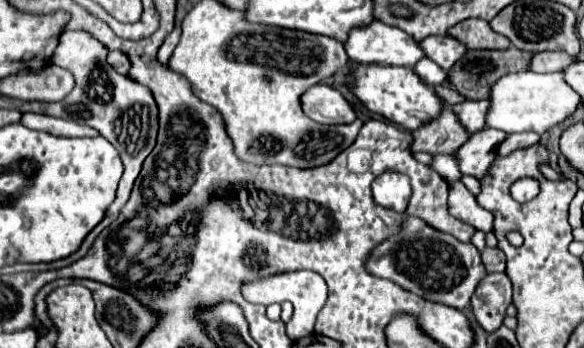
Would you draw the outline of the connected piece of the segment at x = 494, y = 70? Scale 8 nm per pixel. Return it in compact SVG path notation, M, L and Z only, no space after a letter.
M507 48L507 50L467 50L457 66L453 66L449 74L451 86L469 100L481 100L489 96L489 86L501 78L501 74L521 72L527 70L531 54L523 52L521 64L521 50Z

